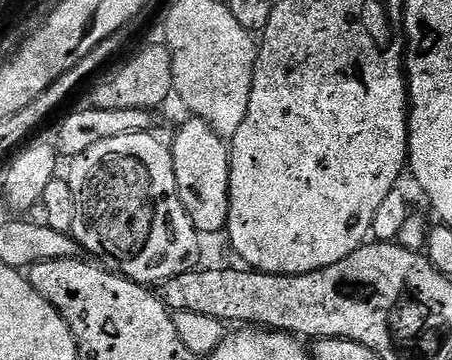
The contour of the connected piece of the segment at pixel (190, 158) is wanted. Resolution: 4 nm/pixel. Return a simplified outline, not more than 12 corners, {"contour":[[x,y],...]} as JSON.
{"contour":[[196,116],[170,145],[178,194],[199,234],[230,206],[227,142]]}

